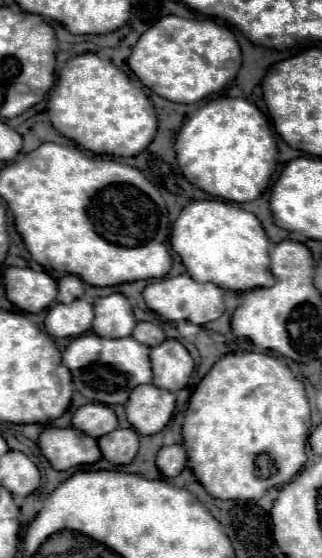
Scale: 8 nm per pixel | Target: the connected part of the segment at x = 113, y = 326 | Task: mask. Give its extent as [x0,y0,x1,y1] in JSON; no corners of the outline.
[92,293,136,337]

